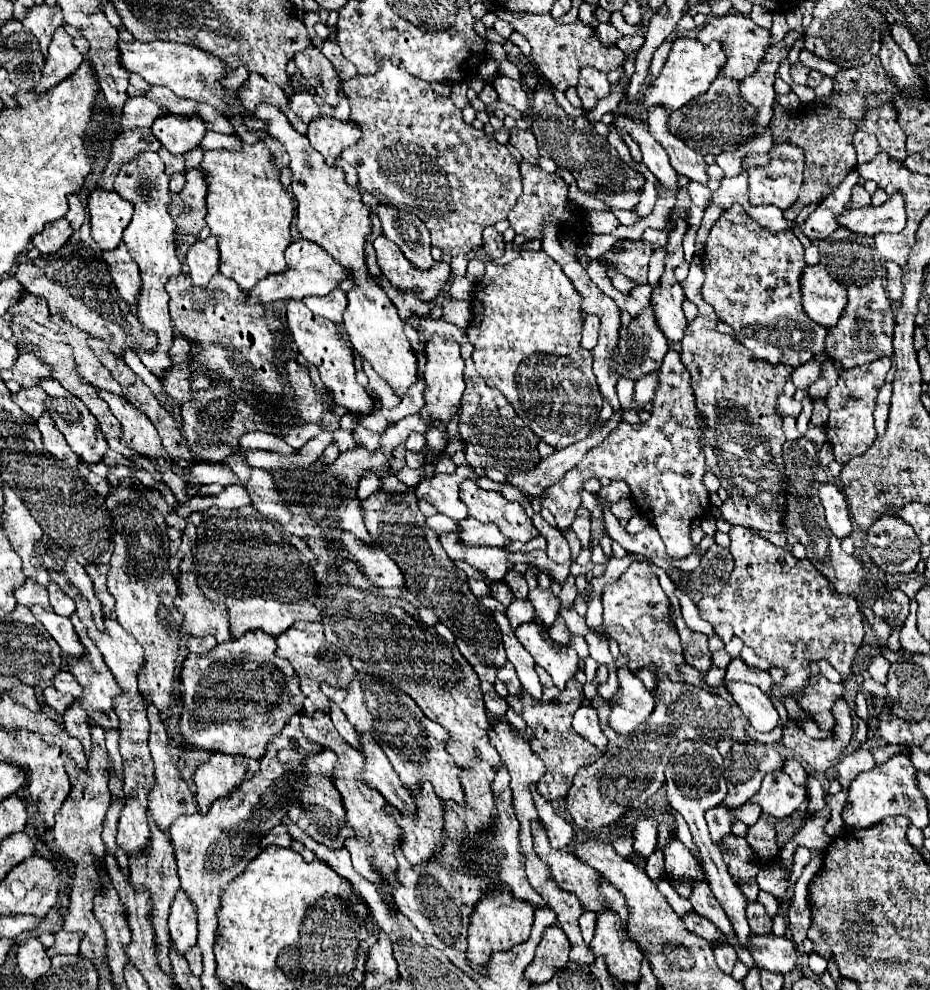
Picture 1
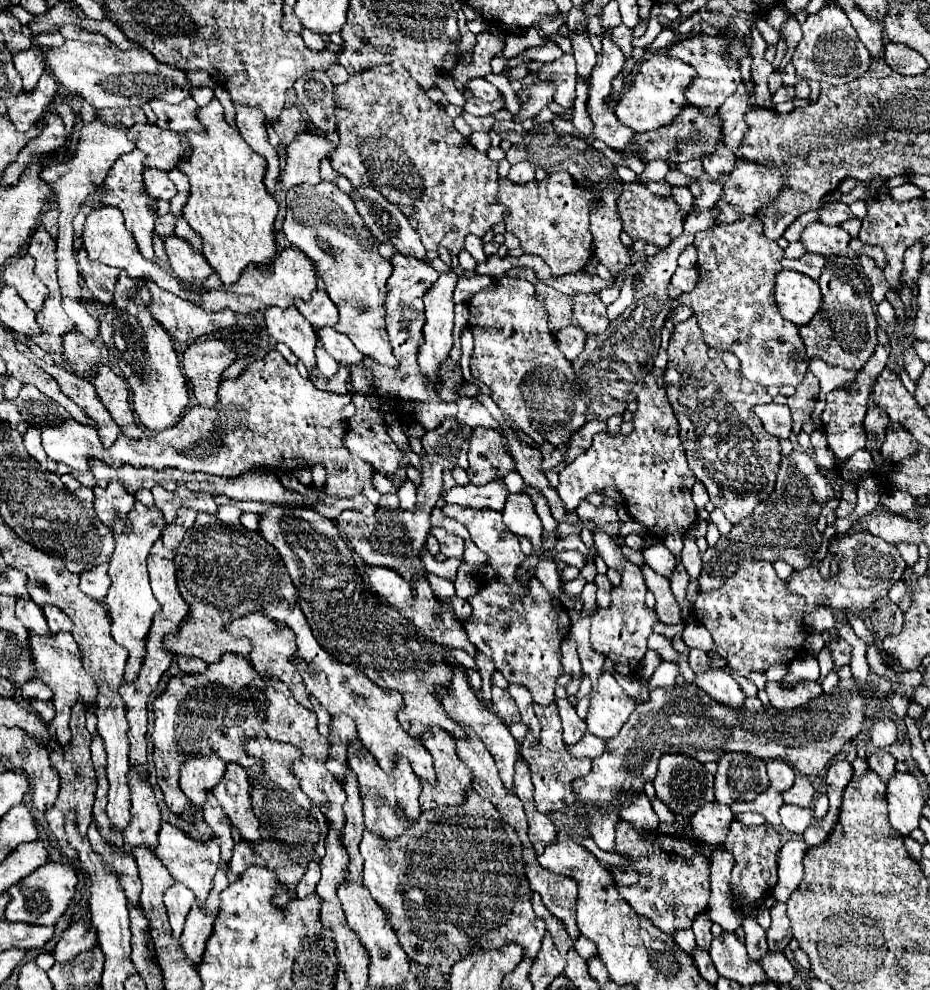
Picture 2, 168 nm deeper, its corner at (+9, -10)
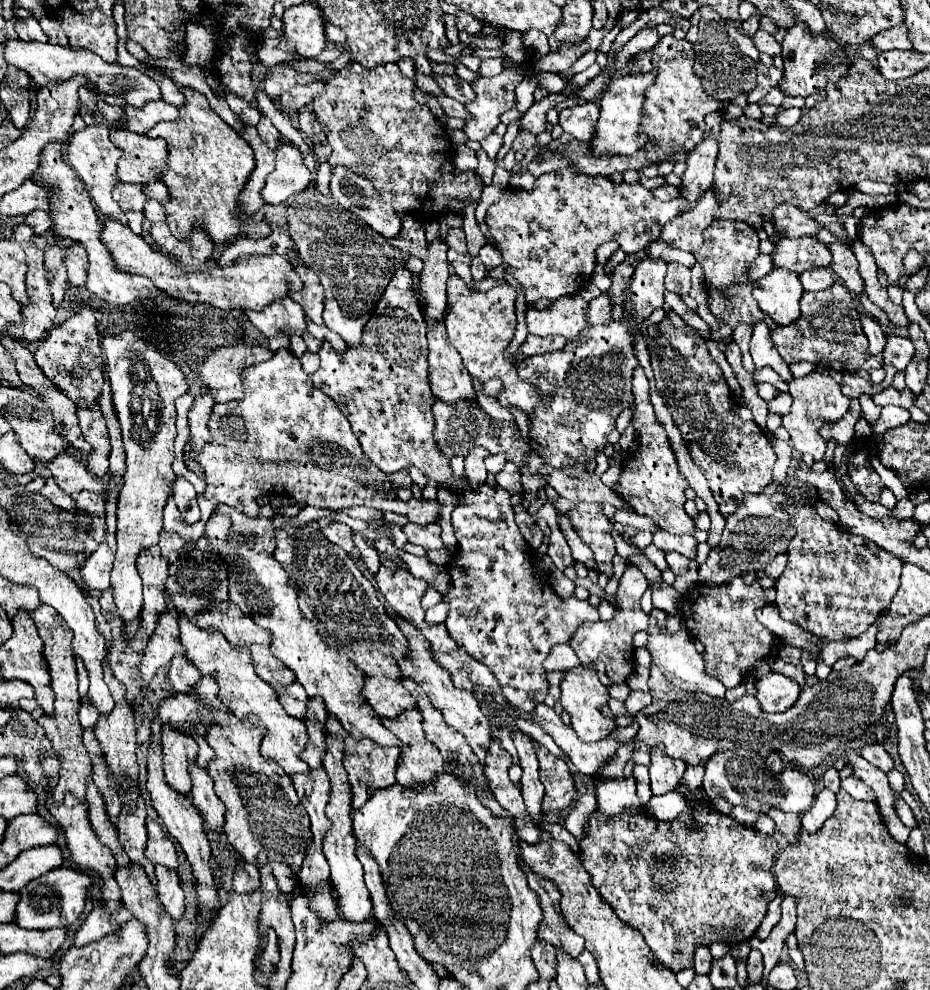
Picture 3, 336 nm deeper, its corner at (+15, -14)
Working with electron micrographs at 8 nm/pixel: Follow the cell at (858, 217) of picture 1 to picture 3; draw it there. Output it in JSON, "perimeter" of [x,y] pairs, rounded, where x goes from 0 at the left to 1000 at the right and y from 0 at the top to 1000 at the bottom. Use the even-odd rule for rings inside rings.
{"perimeter":[[[862,238],[862,240],[839,240],[828,261],[832,269],[860,277],[865,273],[890,269],[895,257],[888,246],[880,244],[873,238]]]}

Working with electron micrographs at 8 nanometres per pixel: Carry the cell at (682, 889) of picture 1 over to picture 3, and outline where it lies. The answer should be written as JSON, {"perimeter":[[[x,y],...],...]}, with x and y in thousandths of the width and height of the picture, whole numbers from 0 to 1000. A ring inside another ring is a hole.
{"perimeter":[[[763,810],[738,812],[735,820],[720,830],[712,830],[695,818],[667,820],[662,824],[649,824],[641,818],[634,822],[630,842],[624,848],[624,869],[639,897],[671,933],[690,941],[703,968],[723,982],[744,978],[751,956],[763,956],[766,952],[802,952],[811,945],[826,921],[826,911],[837,903],[830,883],[834,861],[837,853],[832,844],[794,832],[789,826],[763,816]]]}

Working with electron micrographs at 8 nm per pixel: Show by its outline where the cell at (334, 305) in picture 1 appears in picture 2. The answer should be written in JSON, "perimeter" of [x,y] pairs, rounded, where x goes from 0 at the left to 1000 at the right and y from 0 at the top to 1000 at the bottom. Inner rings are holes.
{"perimeter":[[[340,293],[333,305],[318,305],[316,309],[340,333],[348,329],[359,329],[363,325],[363,313],[359,311],[359,305],[355,303],[355,299],[351,299],[351,295],[346,293]]]}

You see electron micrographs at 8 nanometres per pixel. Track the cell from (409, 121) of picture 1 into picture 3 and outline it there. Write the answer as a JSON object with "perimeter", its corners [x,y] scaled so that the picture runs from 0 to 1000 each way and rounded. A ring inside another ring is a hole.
{"perimeter":[[[376,61],[370,71],[361,73],[361,77],[357,77],[357,81],[351,83],[351,89],[335,101],[338,115],[344,121],[353,145],[357,147],[357,158],[353,160],[353,164],[355,168],[363,166],[374,168],[383,176],[396,180],[409,194],[409,198],[430,218],[434,218],[437,214],[445,214],[449,218],[460,220],[465,216],[475,216],[482,212],[492,212],[492,216],[497,216],[497,210],[503,206],[503,202],[497,206],[492,204],[492,198],[501,196],[505,198],[508,204],[514,204],[518,186],[510,174],[488,172],[486,152],[480,152],[477,156],[469,154],[473,147],[486,147],[486,145],[480,139],[473,123],[465,117],[465,113],[445,101],[443,89],[445,83],[437,79],[424,63],[396,71]]]}

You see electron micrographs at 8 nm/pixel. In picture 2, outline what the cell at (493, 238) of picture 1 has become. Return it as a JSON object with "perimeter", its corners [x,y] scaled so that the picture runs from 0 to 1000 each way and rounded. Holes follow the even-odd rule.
{"perimeter":[[[508,236],[501,238],[501,253],[512,261],[514,267],[518,267],[518,265],[525,263],[523,257],[520,257],[520,246],[518,246],[518,242],[514,238],[508,238]]]}

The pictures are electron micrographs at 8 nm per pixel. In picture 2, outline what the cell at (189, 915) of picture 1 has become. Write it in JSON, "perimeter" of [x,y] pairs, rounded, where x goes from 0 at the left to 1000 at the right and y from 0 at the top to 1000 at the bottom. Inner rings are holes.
{"perimeter":[[[187,893],[178,899],[178,905],[176,905],[176,913],[178,913],[178,919],[181,919],[181,929],[183,929],[183,937],[185,937],[185,947],[191,952],[194,949],[194,943],[196,943],[196,937],[198,937],[198,931],[200,931],[200,925],[209,913],[209,903],[206,899],[202,899],[200,895],[196,893]]]}

